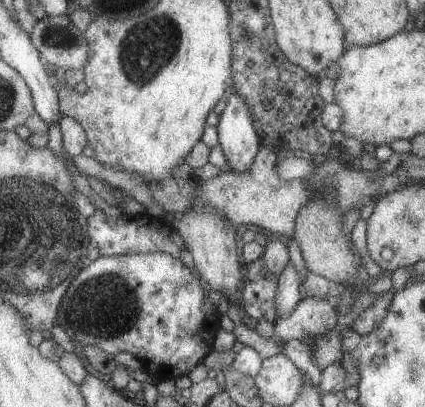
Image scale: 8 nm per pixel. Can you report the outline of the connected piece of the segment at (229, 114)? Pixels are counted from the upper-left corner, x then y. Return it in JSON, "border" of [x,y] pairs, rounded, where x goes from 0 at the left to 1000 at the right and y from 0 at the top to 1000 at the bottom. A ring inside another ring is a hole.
{"border":[[[546,221],[532,238],[532,258],[506,310],[513,354],[546,423],[584,423],[609,371],[609,342],[591,307],[584,256]]]}

